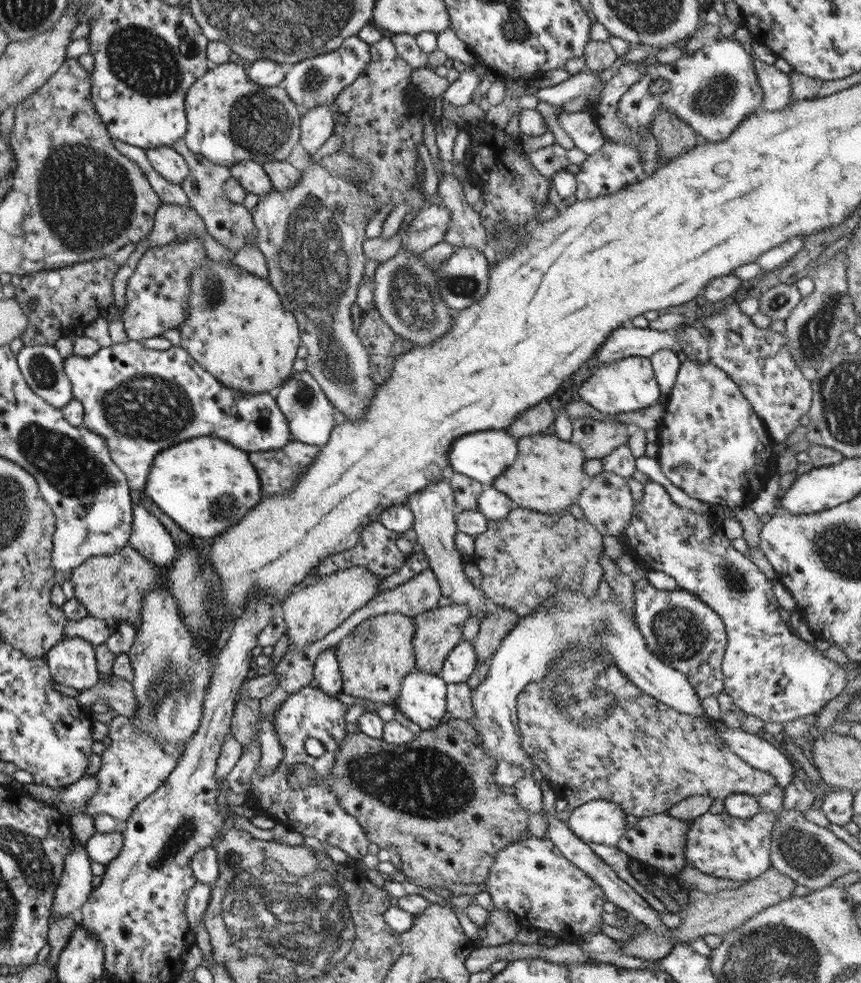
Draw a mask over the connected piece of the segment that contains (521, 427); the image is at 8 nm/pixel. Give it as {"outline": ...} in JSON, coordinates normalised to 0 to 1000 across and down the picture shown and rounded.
{"outline":[[[633,407],[625,409],[618,415],[610,417],[600,426],[596,426],[587,435],[599,448],[613,443],[628,442],[643,431],[647,419]]]}

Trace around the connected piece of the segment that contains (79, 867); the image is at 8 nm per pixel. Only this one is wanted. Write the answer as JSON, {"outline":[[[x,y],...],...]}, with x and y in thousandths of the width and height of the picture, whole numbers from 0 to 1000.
{"outline":[[[85,852],[82,864],[73,874],[67,903],[64,905],[57,941],[60,936],[78,930],[88,931],[107,905],[106,884],[99,861]]]}

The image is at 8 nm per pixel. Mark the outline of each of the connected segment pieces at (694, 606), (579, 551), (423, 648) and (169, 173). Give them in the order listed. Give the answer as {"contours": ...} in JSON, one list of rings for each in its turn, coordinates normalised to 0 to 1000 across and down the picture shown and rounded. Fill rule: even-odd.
{"contours":[[[[751,588],[735,593],[735,626],[754,663],[770,675],[793,685],[812,712],[839,703],[837,674],[844,649],[834,627],[803,602],[761,599]]],[[[597,516],[582,529],[567,529],[564,539],[551,546],[551,567],[559,584],[557,597],[562,606],[582,619],[591,619],[600,628],[621,623],[628,614],[654,600],[675,600],[677,606],[689,606],[698,592],[700,577],[696,573],[699,544],[679,527],[667,527],[661,521],[631,523],[612,517]]],[[[523,613],[518,616],[494,621],[481,627],[482,643],[480,645],[481,680],[485,683],[508,687],[515,678],[517,668],[524,660],[537,651],[535,640],[544,628],[544,621],[538,614]]],[[[184,149],[167,153],[175,171],[201,187],[210,187],[220,173],[213,160],[199,149]]]]}

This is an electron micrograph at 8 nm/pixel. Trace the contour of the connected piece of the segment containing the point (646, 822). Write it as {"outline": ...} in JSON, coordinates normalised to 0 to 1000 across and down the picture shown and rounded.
{"outline":[[[761,827],[756,830],[743,831],[739,838],[724,845],[721,855],[717,856],[717,863],[733,875],[747,880],[754,880],[772,890],[790,886],[796,880],[793,863],[796,863],[796,848],[800,844],[800,836],[779,831],[772,827]]]}

